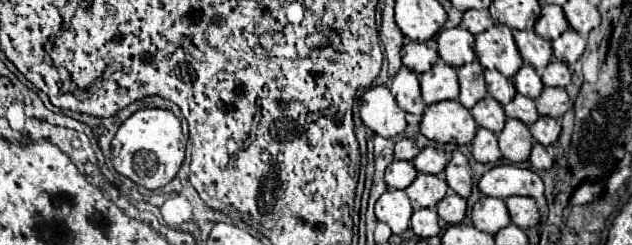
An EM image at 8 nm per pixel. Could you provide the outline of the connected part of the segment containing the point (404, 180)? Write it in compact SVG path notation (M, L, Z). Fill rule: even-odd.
M394 160L388 168L386 168L386 184L388 188L408 188L414 178L418 176L416 168L412 162L404 162L404 160Z

